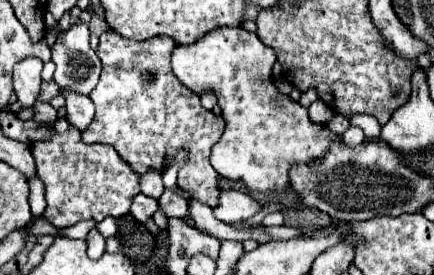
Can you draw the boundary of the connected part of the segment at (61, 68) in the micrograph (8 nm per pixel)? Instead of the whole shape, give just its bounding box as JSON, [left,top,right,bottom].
[52,24,100,94]

